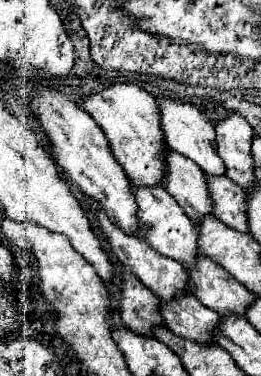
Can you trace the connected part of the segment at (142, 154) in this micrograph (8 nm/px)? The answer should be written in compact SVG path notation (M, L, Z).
M111 85L107 91L89 97L81 107L97 121L97 125L107 135L115 159L123 165L129 179L139 187L159 187L163 185L163 175L167 173L165 155L161 159L157 153L167 151L165 135L161 133L161 117L157 101L143 91L139 85Z

